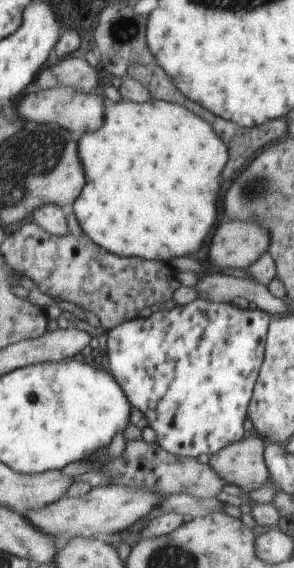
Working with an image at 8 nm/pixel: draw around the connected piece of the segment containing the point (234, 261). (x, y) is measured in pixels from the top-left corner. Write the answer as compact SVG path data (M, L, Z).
M229 220L217 226L217 232L207 248L206 264L211 272L219 273L229 268L248 269L267 251L269 242L269 230L261 228L257 222Z

